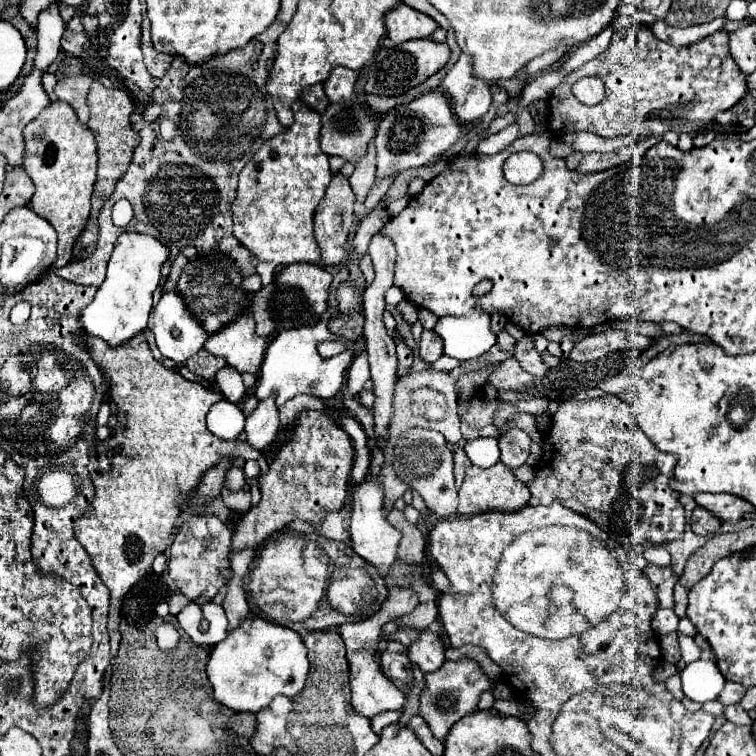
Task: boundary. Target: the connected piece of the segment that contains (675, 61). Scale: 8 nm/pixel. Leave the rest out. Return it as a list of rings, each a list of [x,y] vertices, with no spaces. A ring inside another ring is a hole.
[[[633,25],[623,31],[613,33],[611,45],[607,51],[603,51],[593,61],[585,63],[571,75],[567,75],[561,85],[551,93],[549,109],[551,115],[548,117],[548,129],[555,137],[566,133],[578,131],[589,131],[601,137],[621,137],[621,135],[635,135],[635,137],[649,137],[649,135],[663,135],[665,131],[675,133],[695,133],[705,123],[711,123],[719,113],[731,109],[747,95],[747,75],[737,67],[733,57],[729,55],[729,31],[715,31],[713,35],[685,45],[685,47],[673,47],[669,43],[659,41],[649,27],[645,25]],[[593,75],[599,77],[605,83],[605,99],[597,105],[583,105],[575,99],[571,93],[571,87],[577,79]]]

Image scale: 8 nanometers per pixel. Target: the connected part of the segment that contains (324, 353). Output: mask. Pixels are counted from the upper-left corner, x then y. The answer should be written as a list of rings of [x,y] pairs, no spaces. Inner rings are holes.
[[[324,341],[318,345],[319,354],[324,359],[337,355],[345,349],[346,345],[338,341]]]

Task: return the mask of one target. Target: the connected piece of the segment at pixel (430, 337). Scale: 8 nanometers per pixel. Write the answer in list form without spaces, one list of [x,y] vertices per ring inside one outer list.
[[[423,329],[419,353],[425,363],[429,363],[429,365],[435,363],[443,355],[443,341],[439,339],[439,335],[435,335],[431,329]]]

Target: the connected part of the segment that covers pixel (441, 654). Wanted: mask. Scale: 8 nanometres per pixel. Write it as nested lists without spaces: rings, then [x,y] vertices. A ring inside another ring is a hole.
[[[421,629],[419,639],[409,647],[409,659],[421,667],[423,673],[431,673],[445,663],[445,647],[439,633]]]

